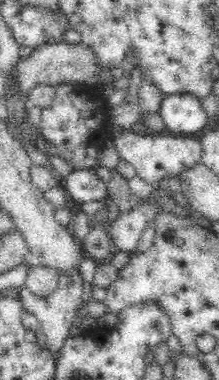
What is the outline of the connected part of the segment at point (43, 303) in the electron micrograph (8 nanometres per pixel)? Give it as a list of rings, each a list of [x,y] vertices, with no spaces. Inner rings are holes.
[[[77,269],[77,272],[71,272],[69,277],[60,277],[58,287],[51,296],[39,298],[33,295],[33,293],[24,286],[20,288],[20,303],[22,304],[22,309],[25,310],[25,312],[33,314],[39,324],[41,324],[41,331],[45,333],[46,352],[49,353],[55,361],[57,361],[57,357],[61,357],[61,351],[63,351],[69,339],[69,329],[75,324],[76,315],[82,307],[84,284],[84,279]]]

